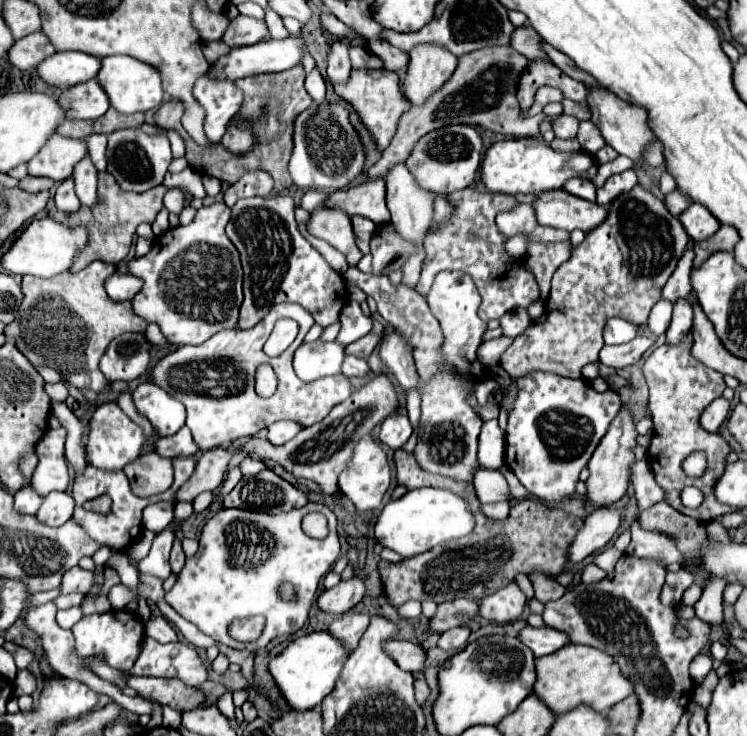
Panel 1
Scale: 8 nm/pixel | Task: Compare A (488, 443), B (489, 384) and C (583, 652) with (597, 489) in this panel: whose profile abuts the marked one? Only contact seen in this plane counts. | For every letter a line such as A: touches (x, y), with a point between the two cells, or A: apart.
A: apart
B: apart
C: apart

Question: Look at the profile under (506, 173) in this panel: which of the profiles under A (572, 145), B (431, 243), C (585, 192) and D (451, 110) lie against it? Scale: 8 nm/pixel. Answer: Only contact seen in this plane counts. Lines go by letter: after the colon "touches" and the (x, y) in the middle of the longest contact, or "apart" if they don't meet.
A: touches (563, 151)
B: touches (501, 193)
C: touches (572, 177)
D: touches (528, 136)

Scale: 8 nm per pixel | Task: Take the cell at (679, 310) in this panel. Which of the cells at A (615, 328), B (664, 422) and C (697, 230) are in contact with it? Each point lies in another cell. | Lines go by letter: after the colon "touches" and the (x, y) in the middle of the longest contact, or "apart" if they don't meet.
A: apart
B: touches (679, 343)
C: apart

